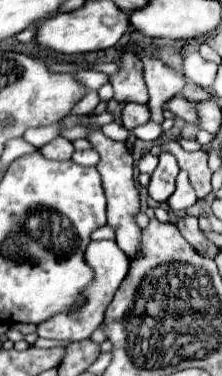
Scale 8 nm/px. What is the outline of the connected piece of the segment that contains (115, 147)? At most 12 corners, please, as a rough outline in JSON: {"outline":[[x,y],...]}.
{"outline":[[100,127],[88,137],[118,247],[140,255],[140,197],[132,153]]}

